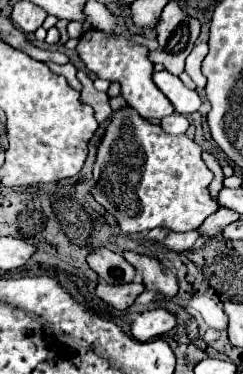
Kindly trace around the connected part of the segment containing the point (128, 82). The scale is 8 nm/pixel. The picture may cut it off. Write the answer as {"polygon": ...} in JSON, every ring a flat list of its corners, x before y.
{"polygon":[[88,31,82,35,78,43,78,55,86,63,90,71,94,71,98,77,108,81,118,81,122,85,122,97,136,107,136,111,146,119,162,119,166,115,174,113,172,103,164,97,164,93,152,83,152,71,154,65,146,59,148,49,144,45,138,45,126,37,112,37,104,31]]}

